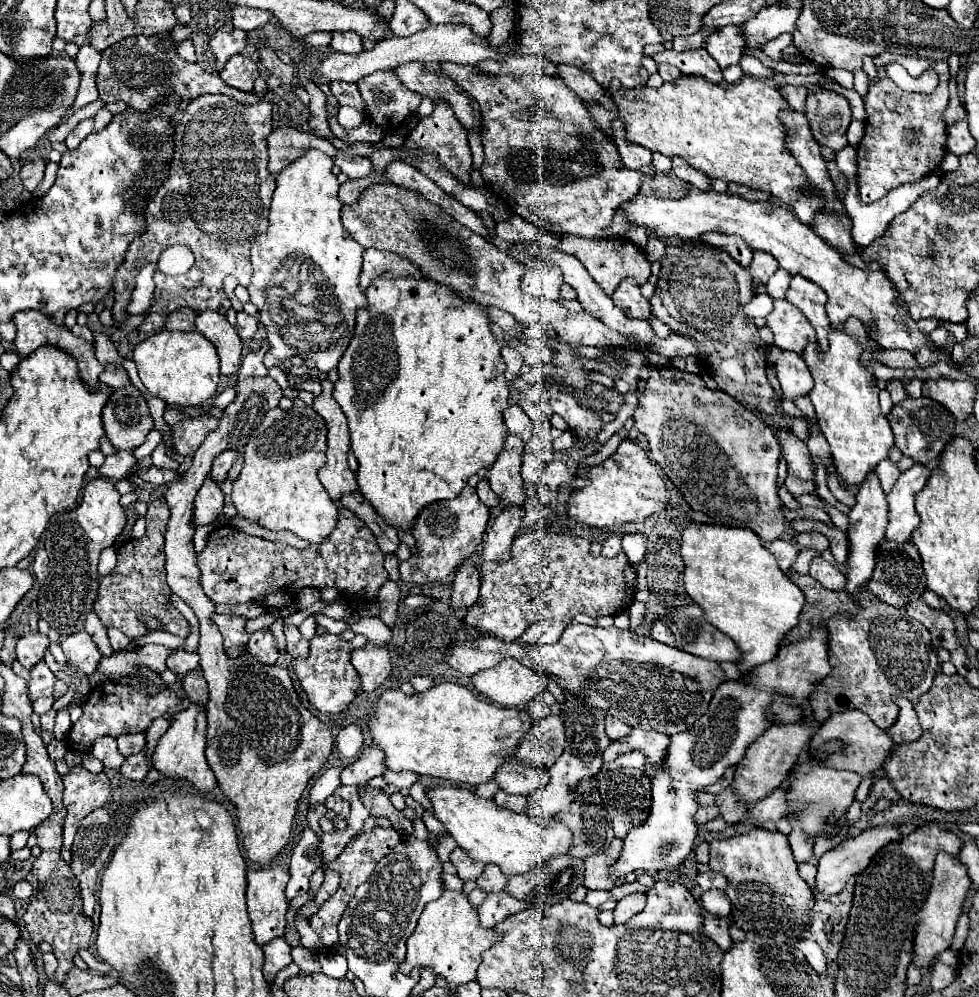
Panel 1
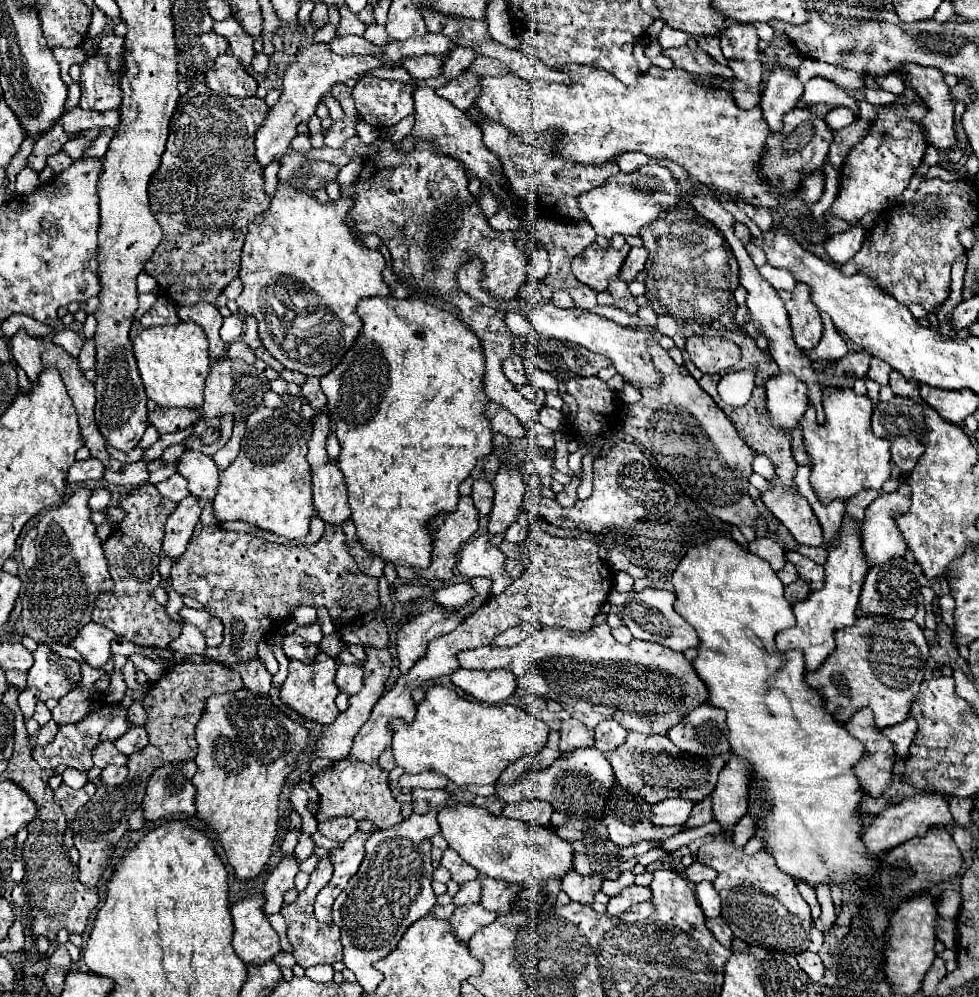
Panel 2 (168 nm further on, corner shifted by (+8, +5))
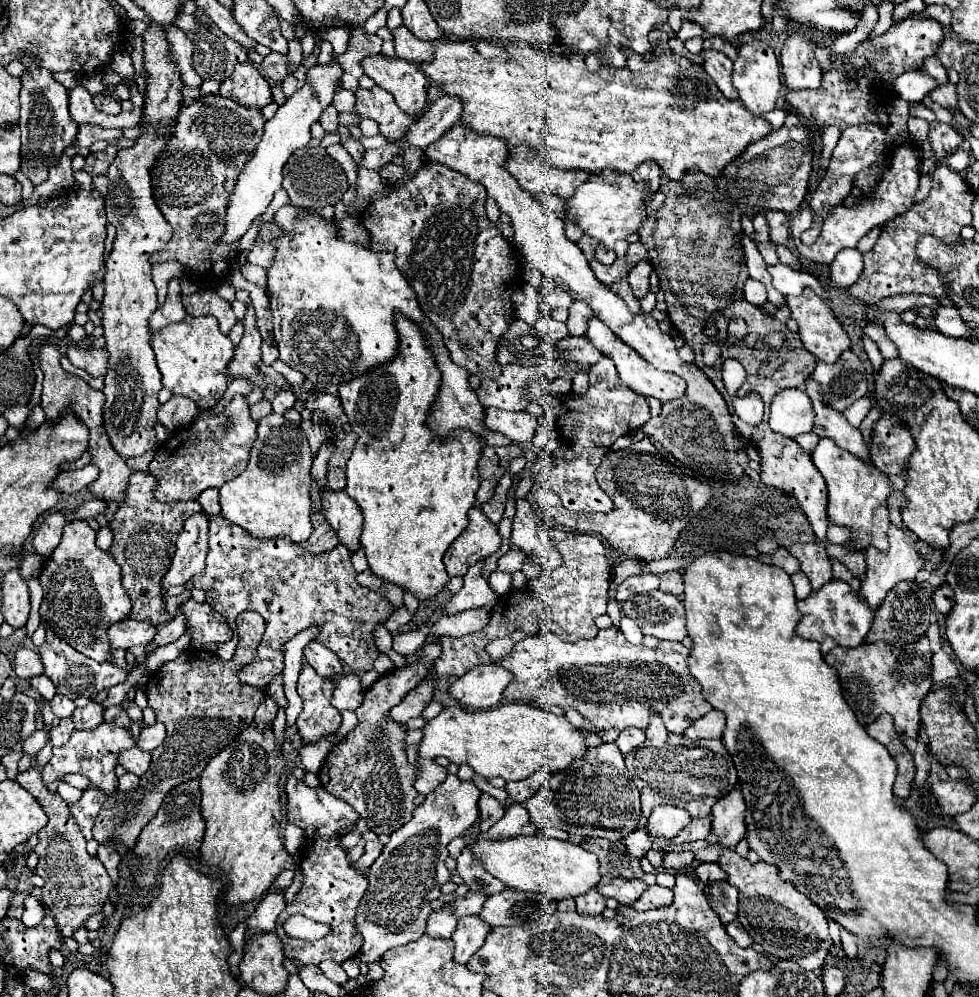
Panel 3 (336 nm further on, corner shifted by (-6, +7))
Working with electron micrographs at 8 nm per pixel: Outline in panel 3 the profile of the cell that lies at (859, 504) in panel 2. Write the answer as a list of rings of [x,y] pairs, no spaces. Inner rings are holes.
[[[828,526],[826,542],[830,542],[830,544],[844,544],[846,538],[850,538],[850,534],[846,534],[846,530],[842,530],[840,526]]]

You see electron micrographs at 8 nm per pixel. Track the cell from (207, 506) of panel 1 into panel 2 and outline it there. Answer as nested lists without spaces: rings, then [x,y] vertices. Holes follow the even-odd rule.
[[[186,496],[182,502],[178,502],[178,508],[172,512],[172,516],[168,516],[162,548],[170,558],[178,558],[184,554],[188,540],[200,520],[200,514],[200,500],[196,496]]]

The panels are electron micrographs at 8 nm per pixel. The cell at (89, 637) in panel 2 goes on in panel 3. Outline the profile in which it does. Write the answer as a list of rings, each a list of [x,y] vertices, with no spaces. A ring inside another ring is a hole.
[[[126,620],[116,622],[116,626],[110,626],[108,638],[112,648],[128,650],[132,646],[146,646],[154,640],[156,626],[150,622],[138,622],[138,620]]]

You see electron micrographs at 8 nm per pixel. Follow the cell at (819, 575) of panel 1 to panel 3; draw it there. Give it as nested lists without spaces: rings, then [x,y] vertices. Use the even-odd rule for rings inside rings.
[[[814,540],[810,544],[792,544],[790,554],[798,558],[800,570],[808,576],[812,590],[820,590],[824,584],[832,580],[832,562],[824,550],[824,542]]]

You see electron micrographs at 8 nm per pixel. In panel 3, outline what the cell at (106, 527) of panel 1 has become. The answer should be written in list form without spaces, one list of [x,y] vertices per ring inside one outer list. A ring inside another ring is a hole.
[[[78,520],[66,524],[62,542],[46,560],[40,574],[40,584],[44,588],[40,614],[46,618],[46,624],[54,634],[74,650],[96,662],[112,662],[112,648],[106,630],[114,622],[126,620],[132,604],[122,588],[120,566],[114,564],[110,552],[104,552],[94,544],[94,538],[96,532],[86,522]]]

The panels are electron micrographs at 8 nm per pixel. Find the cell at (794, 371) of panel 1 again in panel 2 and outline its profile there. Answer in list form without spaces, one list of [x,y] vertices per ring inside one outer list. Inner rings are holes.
[[[778,372],[766,382],[768,412],[776,426],[792,430],[808,406],[806,386],[790,372]]]

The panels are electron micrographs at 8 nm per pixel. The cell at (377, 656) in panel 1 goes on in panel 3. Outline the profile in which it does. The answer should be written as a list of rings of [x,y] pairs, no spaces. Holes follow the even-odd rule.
[[[348,674],[336,682],[336,690],[330,704],[336,710],[344,712],[344,710],[356,710],[362,704],[362,700],[364,700],[364,690],[360,686],[360,678],[356,674]]]

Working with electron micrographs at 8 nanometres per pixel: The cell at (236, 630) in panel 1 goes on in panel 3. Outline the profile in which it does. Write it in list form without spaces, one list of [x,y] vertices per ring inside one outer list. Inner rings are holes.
[[[191,597],[180,606],[180,612],[186,616],[186,630],[190,630],[190,640],[194,646],[202,646],[208,642],[222,644],[232,638],[228,622],[206,602],[198,604]]]

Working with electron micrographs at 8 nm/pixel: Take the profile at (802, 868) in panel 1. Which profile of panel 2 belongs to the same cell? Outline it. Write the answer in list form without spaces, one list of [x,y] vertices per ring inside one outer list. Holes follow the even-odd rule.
[[[796,880],[796,884],[798,884],[798,890],[800,890],[802,898],[810,904],[810,908],[812,908],[812,918],[816,920],[816,918],[820,916],[820,904],[818,904],[818,898],[816,898],[814,888],[812,888],[808,882],[804,882],[804,880]]]

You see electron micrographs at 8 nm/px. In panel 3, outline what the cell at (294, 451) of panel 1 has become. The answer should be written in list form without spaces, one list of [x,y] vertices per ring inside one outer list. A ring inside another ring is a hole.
[[[270,412],[258,422],[258,438],[252,444],[246,470],[218,490],[222,516],[242,526],[252,538],[288,536],[296,544],[308,540],[312,534],[308,494],[312,460],[306,434],[300,426]]]

